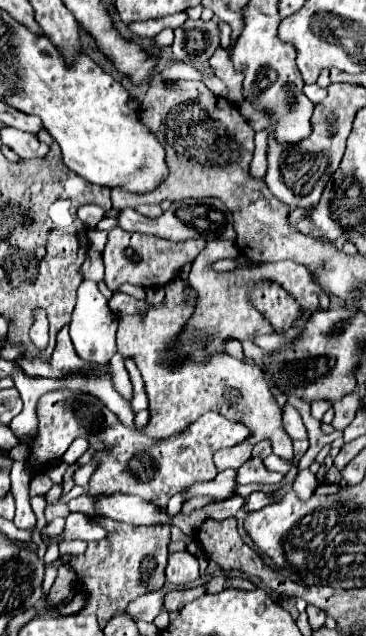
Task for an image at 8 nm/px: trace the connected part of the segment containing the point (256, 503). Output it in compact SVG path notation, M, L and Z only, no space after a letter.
M279 490L277 494L263 494L263 492L253 492L251 496L247 496L247 502L245 502L245 506L243 506L243 512L261 510L263 506L267 506L267 504L275 502L275 500L279 498L279 494L281 494L281 492L283 492L283 490Z

